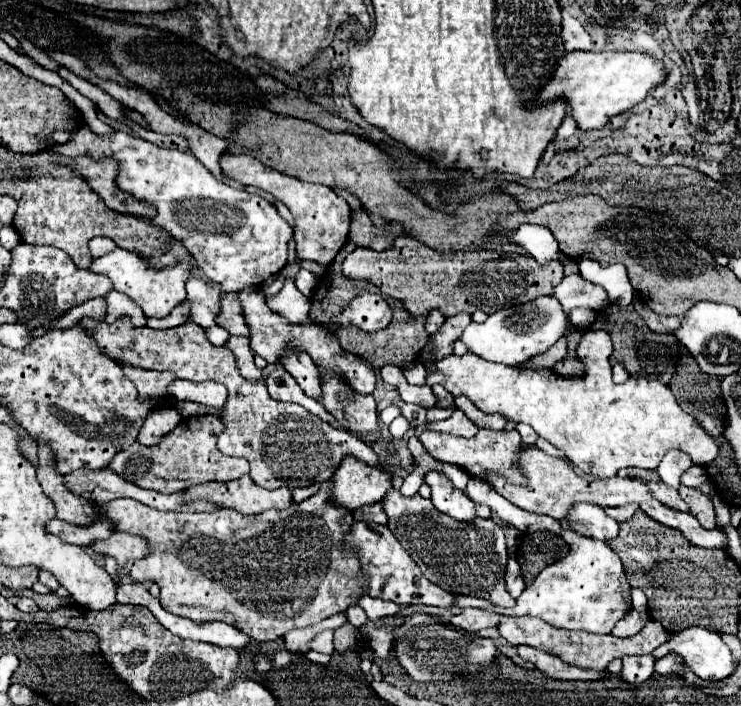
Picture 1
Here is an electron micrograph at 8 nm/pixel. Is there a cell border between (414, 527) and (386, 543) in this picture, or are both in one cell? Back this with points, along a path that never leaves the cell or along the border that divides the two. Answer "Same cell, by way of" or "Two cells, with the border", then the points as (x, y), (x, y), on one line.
Two cells, with the border (386, 525), (391, 530), (391, 533), (395, 535), (397, 541), (405, 548), (405, 551), (409, 553), (411, 559), (419, 566), (421, 573), (430, 581)

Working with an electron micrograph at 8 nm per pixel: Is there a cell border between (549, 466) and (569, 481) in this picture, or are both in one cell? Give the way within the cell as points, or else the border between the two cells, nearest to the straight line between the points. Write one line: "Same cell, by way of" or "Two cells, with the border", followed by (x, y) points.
Same cell, by way of (553, 482)

